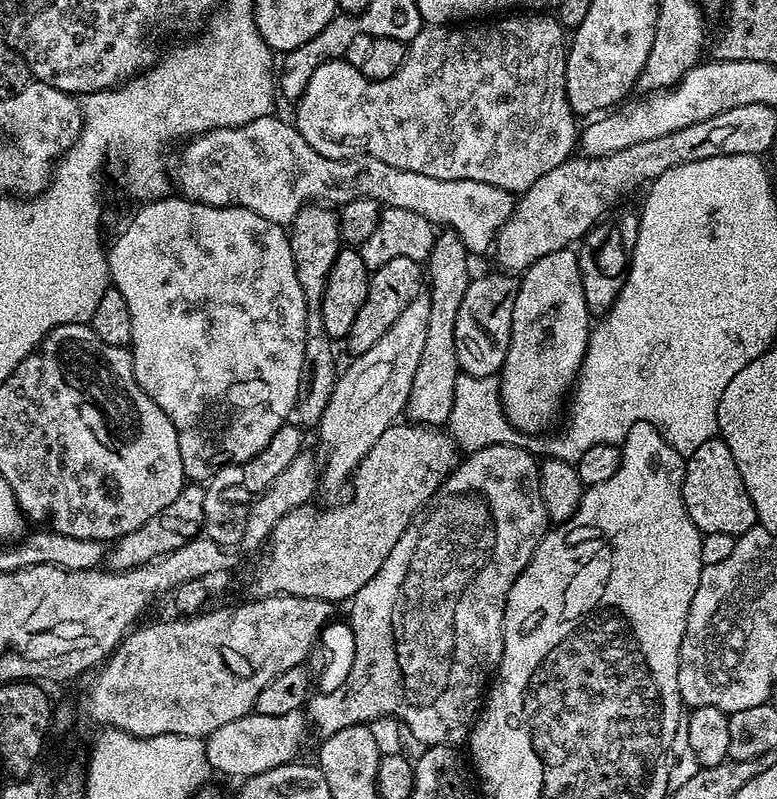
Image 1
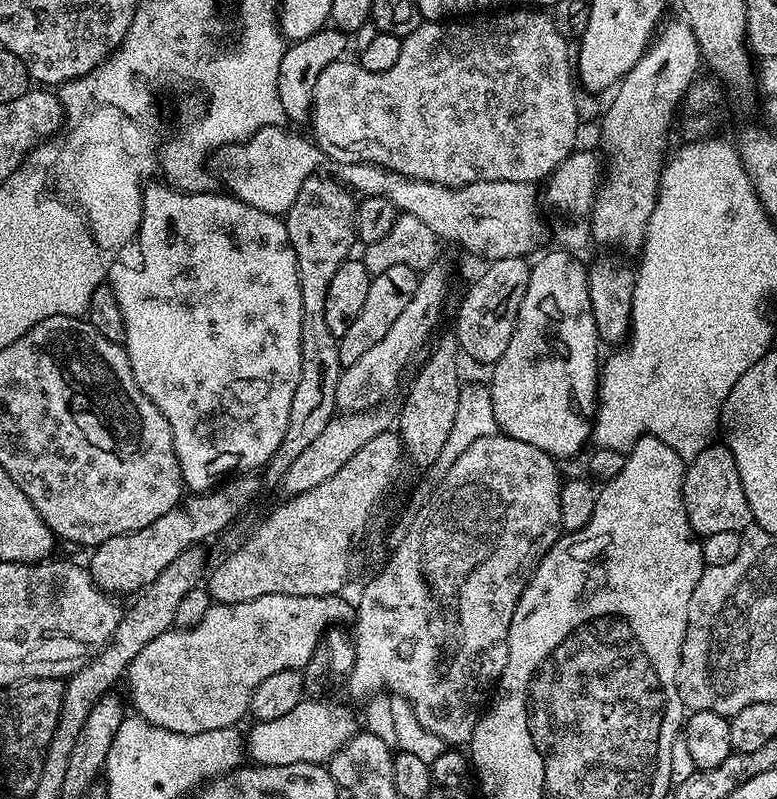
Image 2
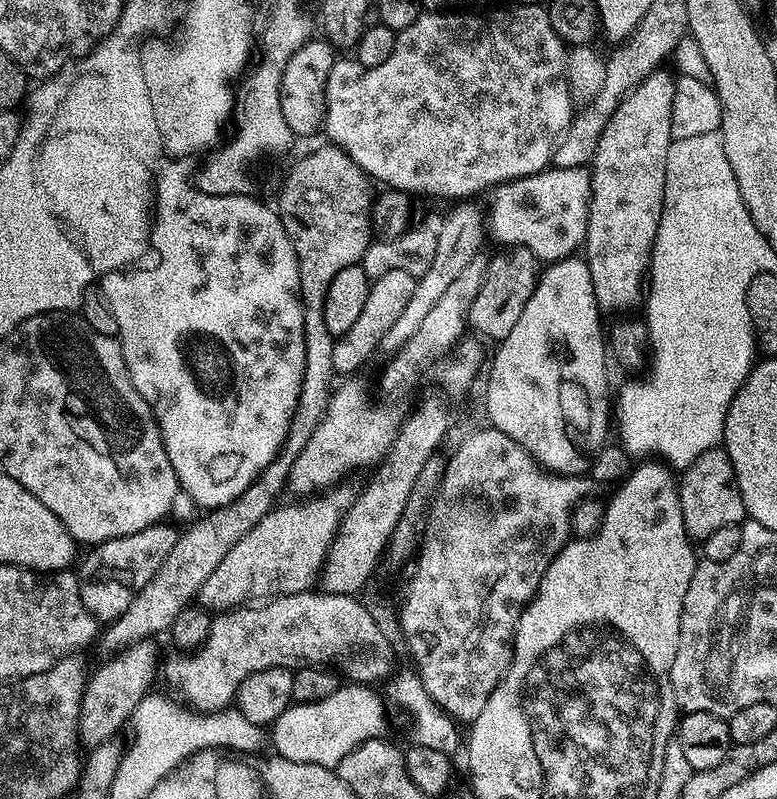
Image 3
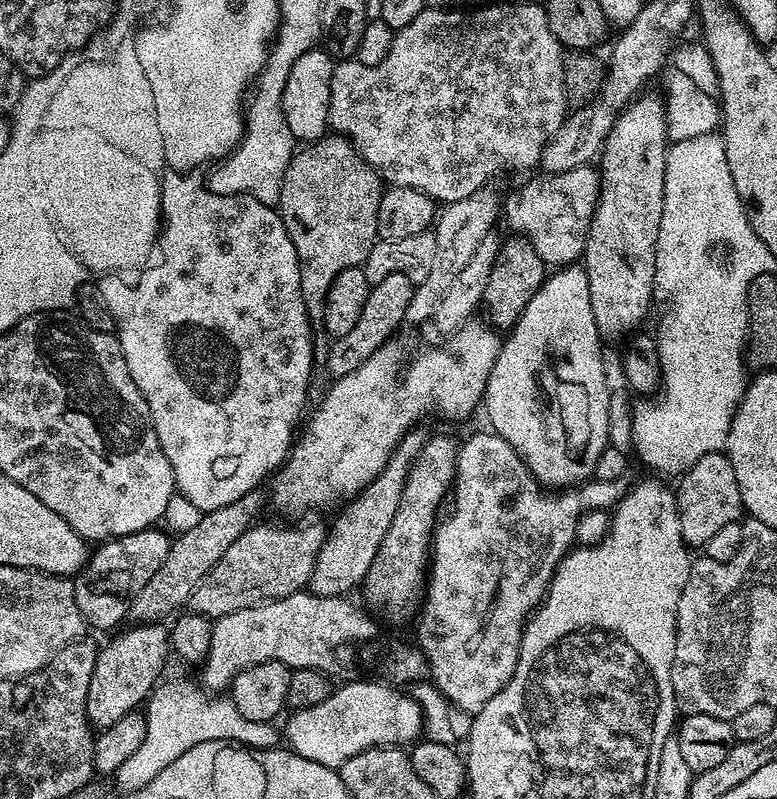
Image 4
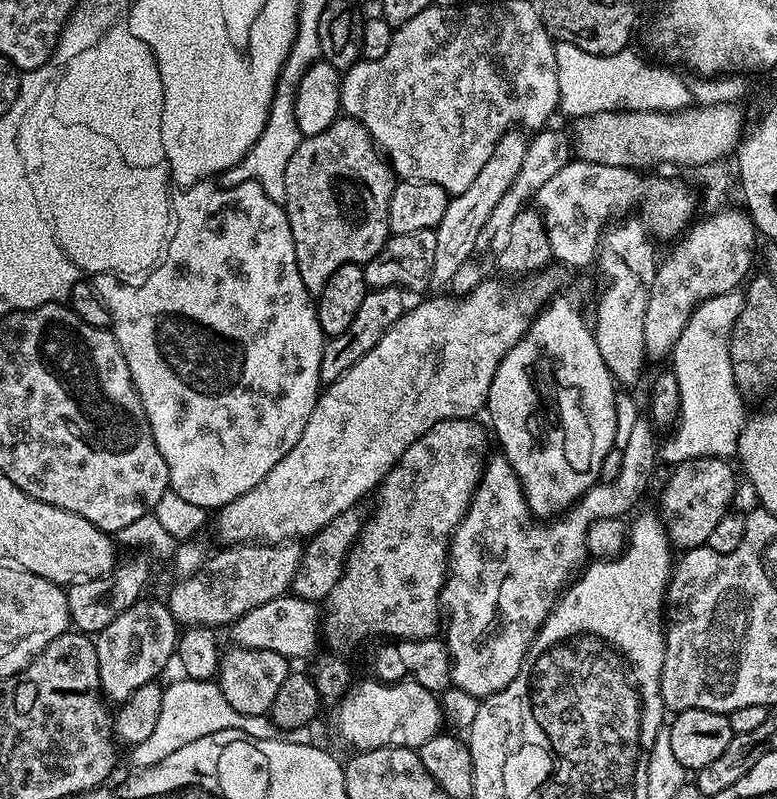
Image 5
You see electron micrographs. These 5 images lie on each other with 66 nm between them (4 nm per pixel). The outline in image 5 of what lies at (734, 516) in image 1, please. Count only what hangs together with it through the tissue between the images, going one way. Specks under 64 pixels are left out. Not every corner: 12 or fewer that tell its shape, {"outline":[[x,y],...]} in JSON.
{"outline":[[671,469],[658,512],[677,549],[705,547],[733,507],[737,469]]}

